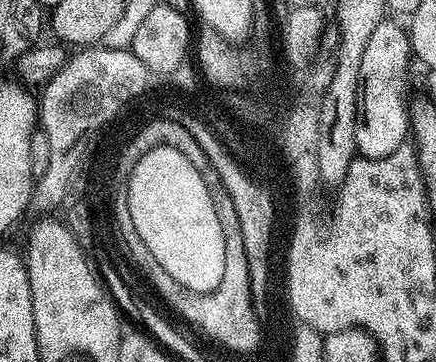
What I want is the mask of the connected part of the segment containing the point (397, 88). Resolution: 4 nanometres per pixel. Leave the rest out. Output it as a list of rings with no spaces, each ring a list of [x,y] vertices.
[[[386,19],[375,27],[367,48],[363,51],[363,64],[359,67],[357,87],[357,114],[355,115],[355,143],[360,156],[383,159],[391,155],[400,145],[406,144],[411,133],[409,117],[409,61],[413,57],[413,46],[409,44],[409,34],[404,24]]]

